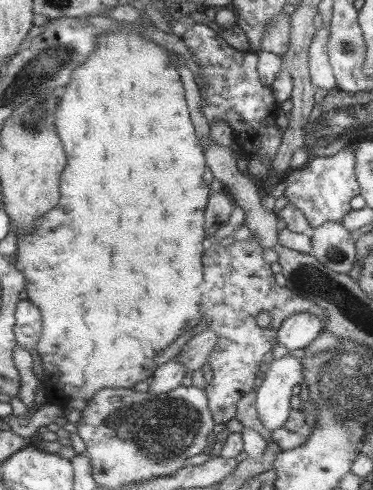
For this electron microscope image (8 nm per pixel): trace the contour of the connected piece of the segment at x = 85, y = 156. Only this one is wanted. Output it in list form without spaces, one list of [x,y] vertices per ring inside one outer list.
[[[116,23],[110,31],[97,35],[92,53],[87,59],[73,69],[69,83],[59,92],[56,106],[56,131],[65,151],[69,151],[69,167],[64,167],[60,177],[61,199],[55,209],[49,210],[35,220],[27,230],[19,228],[16,233],[17,271],[25,275],[27,300],[31,301],[41,313],[41,334],[35,345],[36,373],[47,388],[47,401],[61,405],[63,410],[74,409],[81,412],[97,391],[105,389],[130,389],[139,382],[148,381],[156,365],[155,357],[169,346],[183,331],[183,325],[197,317],[197,299],[201,273],[201,255],[203,255],[203,216],[207,205],[207,185],[201,179],[205,171],[203,153],[197,145],[193,125],[187,115],[187,105],[183,101],[183,87],[169,63],[167,51],[159,49],[148,38],[135,33],[129,24]]]

